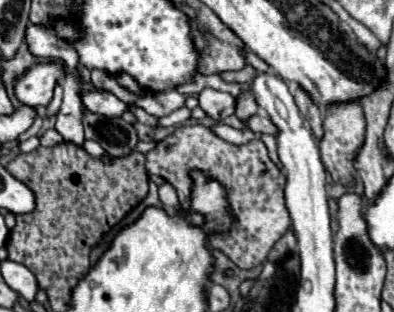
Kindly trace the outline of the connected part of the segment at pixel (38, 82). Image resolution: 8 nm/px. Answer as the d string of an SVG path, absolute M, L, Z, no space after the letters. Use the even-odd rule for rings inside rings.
M62 62L36 64L16 82L16 96L28 106L48 106L60 80L64 80Z

